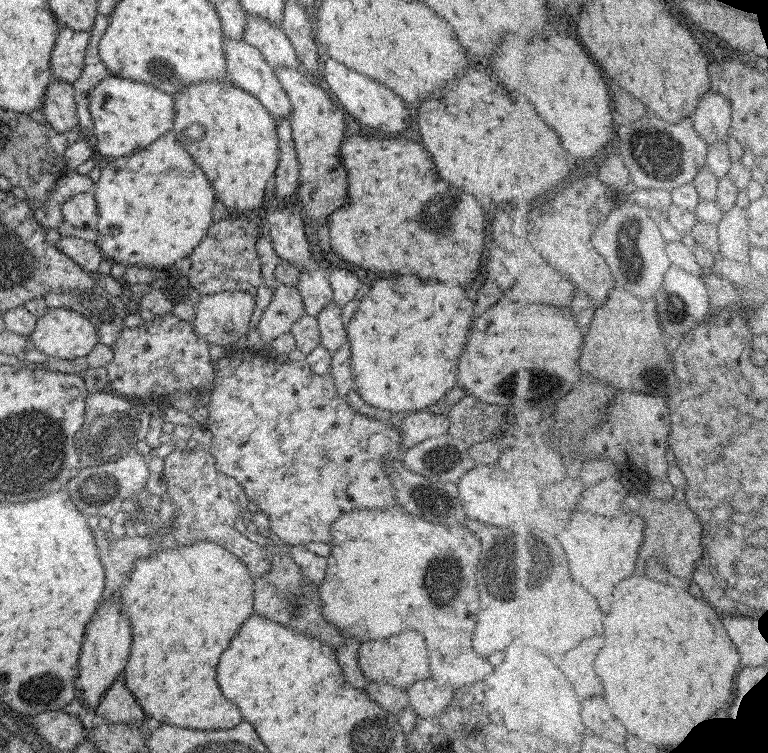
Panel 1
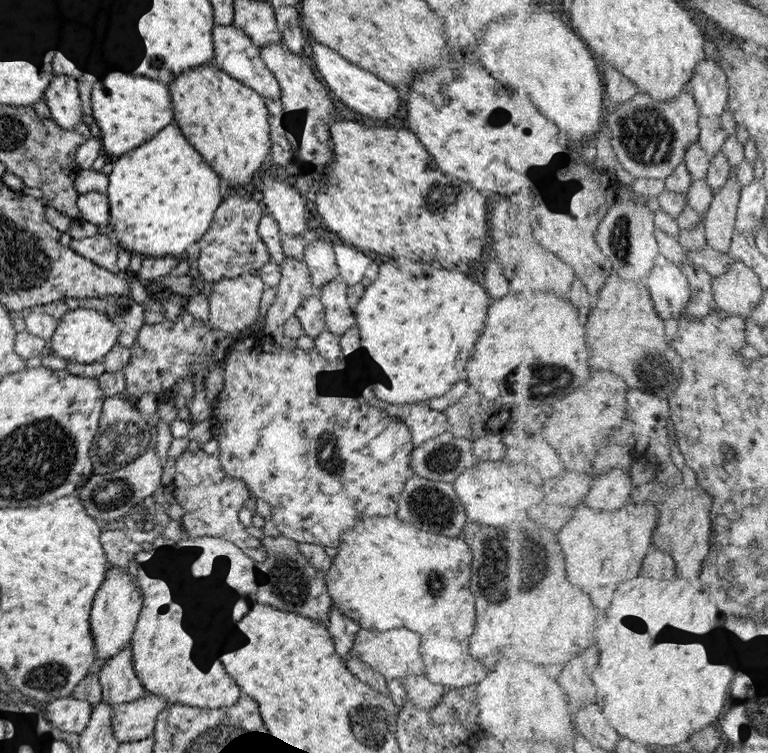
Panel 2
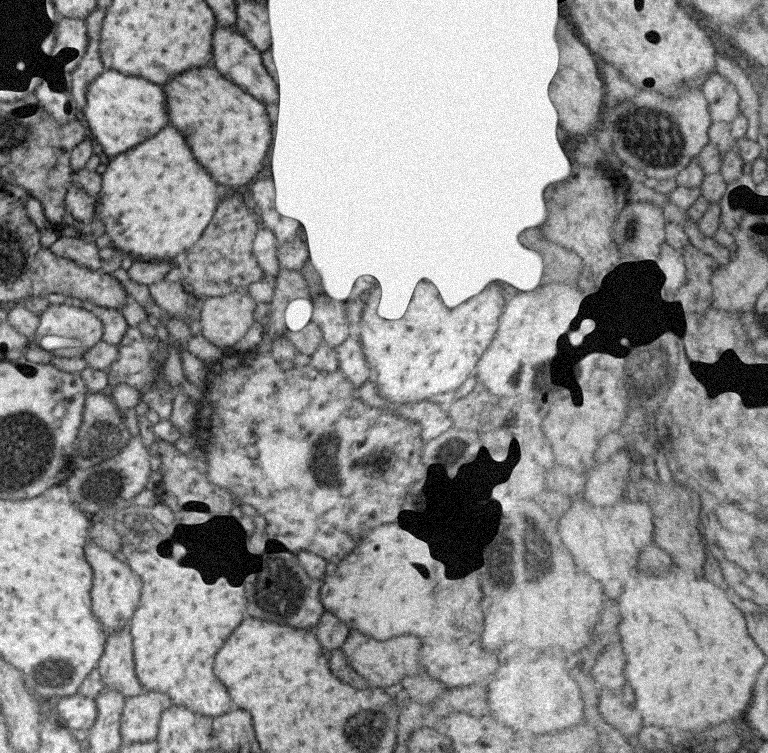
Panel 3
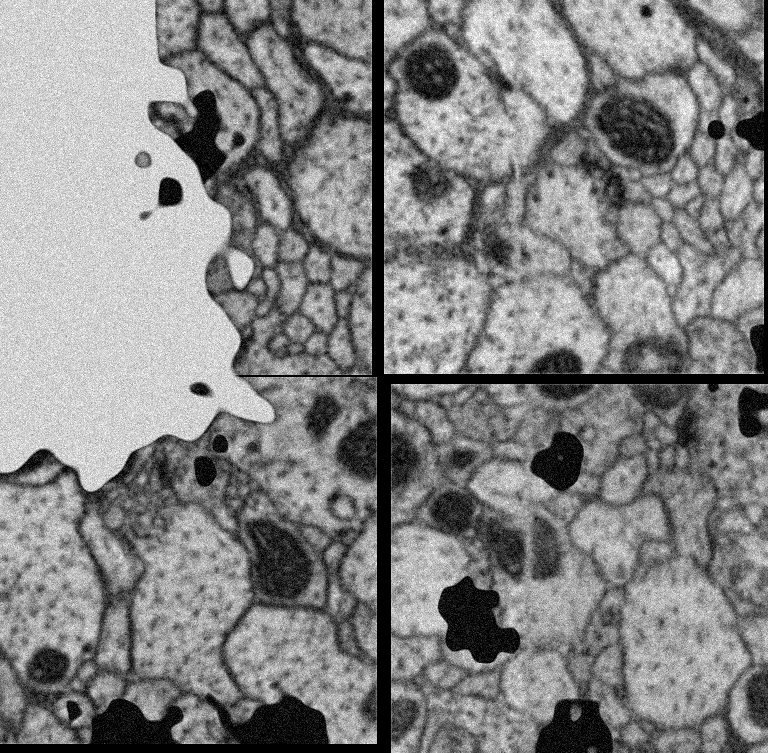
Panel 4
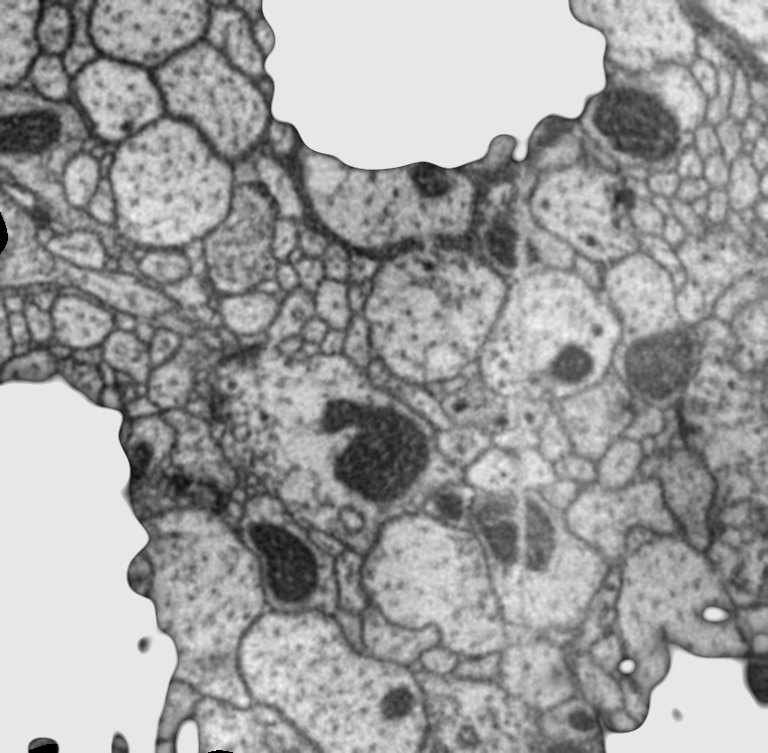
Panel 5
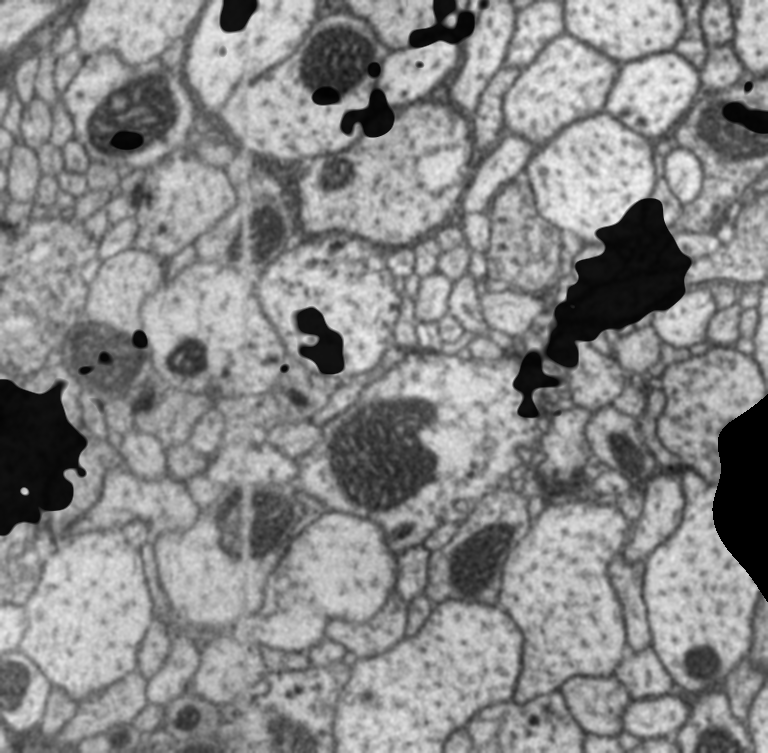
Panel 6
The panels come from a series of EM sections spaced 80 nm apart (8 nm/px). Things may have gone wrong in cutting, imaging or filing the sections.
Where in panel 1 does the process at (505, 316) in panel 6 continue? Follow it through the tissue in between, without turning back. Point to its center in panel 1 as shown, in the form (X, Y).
(221, 319)

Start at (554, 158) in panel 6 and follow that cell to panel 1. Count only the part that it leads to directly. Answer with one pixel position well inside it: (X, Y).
(153, 207)

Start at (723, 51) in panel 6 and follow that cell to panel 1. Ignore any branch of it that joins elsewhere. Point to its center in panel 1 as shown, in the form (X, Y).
(59, 103)

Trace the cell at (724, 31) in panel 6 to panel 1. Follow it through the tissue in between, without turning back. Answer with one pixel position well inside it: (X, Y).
(67, 58)

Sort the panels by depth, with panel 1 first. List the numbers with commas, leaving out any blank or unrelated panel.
1, 2, 3, 4, 5, 6

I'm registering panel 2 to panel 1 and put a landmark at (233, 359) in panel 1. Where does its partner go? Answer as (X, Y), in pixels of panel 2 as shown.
(241, 352)

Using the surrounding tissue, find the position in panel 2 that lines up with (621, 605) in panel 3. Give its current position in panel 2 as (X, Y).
(611, 606)

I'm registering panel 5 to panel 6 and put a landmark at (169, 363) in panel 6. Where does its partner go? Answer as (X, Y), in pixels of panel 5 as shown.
(598, 363)

